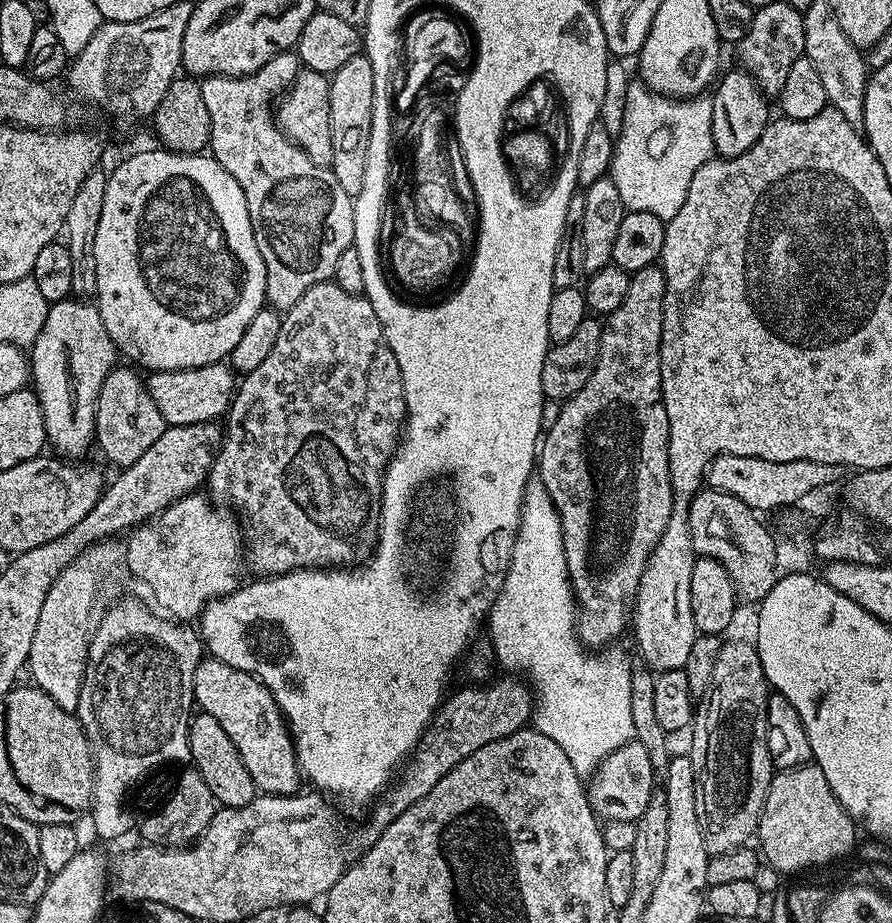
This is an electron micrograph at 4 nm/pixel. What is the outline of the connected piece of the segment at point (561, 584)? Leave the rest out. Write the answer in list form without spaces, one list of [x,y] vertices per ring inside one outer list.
[[[538,478],[529,480],[520,507],[520,525],[508,570],[504,573],[502,590],[492,603],[492,610],[486,617],[487,639],[496,653],[496,664],[504,667],[508,674],[523,678],[534,693],[534,711],[531,723],[546,738],[562,746],[570,766],[581,778],[591,777],[600,761],[604,760],[618,746],[633,739],[634,721],[630,712],[631,666],[629,657],[620,652],[600,650],[593,654],[585,650],[576,639],[574,631],[578,605],[572,594],[572,584],[566,570],[564,535],[554,502]]]

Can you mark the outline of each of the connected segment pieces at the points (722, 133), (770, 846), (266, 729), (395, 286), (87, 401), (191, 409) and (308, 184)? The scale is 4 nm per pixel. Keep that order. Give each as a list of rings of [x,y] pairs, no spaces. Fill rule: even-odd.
[[[743,70],[735,71],[728,72],[725,76],[723,73],[715,81],[710,92],[712,102],[712,113],[710,114],[712,147],[717,157],[726,160],[750,150],[750,146],[754,146],[754,142],[758,142],[762,130],[770,123],[770,115],[768,116],[769,101],[754,82],[752,75]]]
[[[814,762],[800,764],[796,768],[777,771],[768,788],[764,812],[760,815],[758,829],[759,851],[763,859],[771,864],[777,872],[787,874],[799,868],[812,868],[815,864],[828,864],[839,856],[844,856],[856,844],[857,825],[848,816],[848,811],[840,805],[834,790],[826,782],[826,774]]]
[[[204,658],[194,674],[192,694],[199,711],[210,714],[230,734],[230,742],[238,746],[238,754],[242,754],[242,762],[261,793],[291,796],[301,791],[302,773],[296,762],[296,747],[292,745],[288,722],[268,687],[257,676],[234,670],[234,666],[226,666],[221,660]]]
[[[415,203],[396,212],[392,233],[380,241],[382,267],[390,277],[392,293],[402,302],[417,306],[442,304],[464,284],[470,267],[470,244],[463,235],[443,226],[423,224]]]
[[[69,298],[49,307],[46,322],[42,322],[42,330],[30,346],[30,384],[42,406],[48,444],[56,447],[61,457],[80,458],[88,447],[93,447],[98,394],[117,364],[116,347],[106,334],[95,303]]]
[[[227,363],[207,364],[201,368],[183,368],[152,372],[146,380],[148,393],[162,413],[165,425],[190,426],[192,423],[219,421],[232,407],[232,398],[238,387],[238,376]]]
[[[289,50],[270,58],[270,62],[266,62],[266,66],[262,66],[256,72],[251,72],[249,76],[205,76],[200,80],[202,99],[205,100],[206,111],[210,114],[210,155],[235,178],[238,186],[242,186],[242,194],[246,194],[246,210],[250,210],[254,238],[258,242],[262,262],[266,262],[266,300],[271,307],[277,310],[287,310],[290,306],[294,306],[294,302],[298,302],[298,298],[302,298],[302,294],[306,294],[306,290],[310,290],[310,286],[331,281],[334,270],[338,266],[339,256],[346,249],[353,247],[352,239],[354,238],[353,197],[348,196],[346,190],[342,190],[342,186],[338,186],[338,178],[334,178],[331,168],[323,168],[318,166],[318,162],[310,162],[306,153],[280,129],[276,122],[274,101],[291,86],[301,70],[299,55],[295,51]]]

